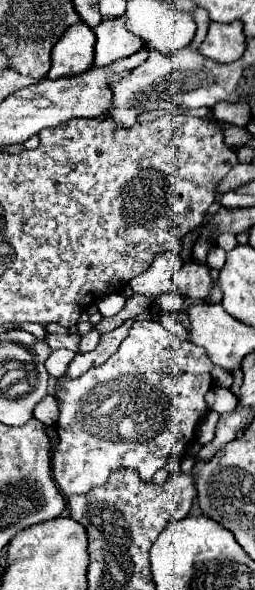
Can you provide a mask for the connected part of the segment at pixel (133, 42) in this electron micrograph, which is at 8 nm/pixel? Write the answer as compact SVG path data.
M125 16L103 20L95 30L95 56L93 68L109 66L121 58L127 58L143 48L143 40L139 36L127 32Z

